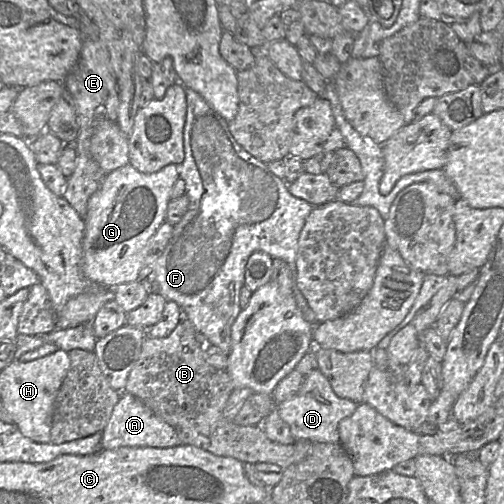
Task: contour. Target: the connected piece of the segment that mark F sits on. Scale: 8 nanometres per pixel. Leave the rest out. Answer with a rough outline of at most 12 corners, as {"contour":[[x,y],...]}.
{"contour":[[185,88],[189,205],[145,280],[229,352],[248,258],[314,207]]}

